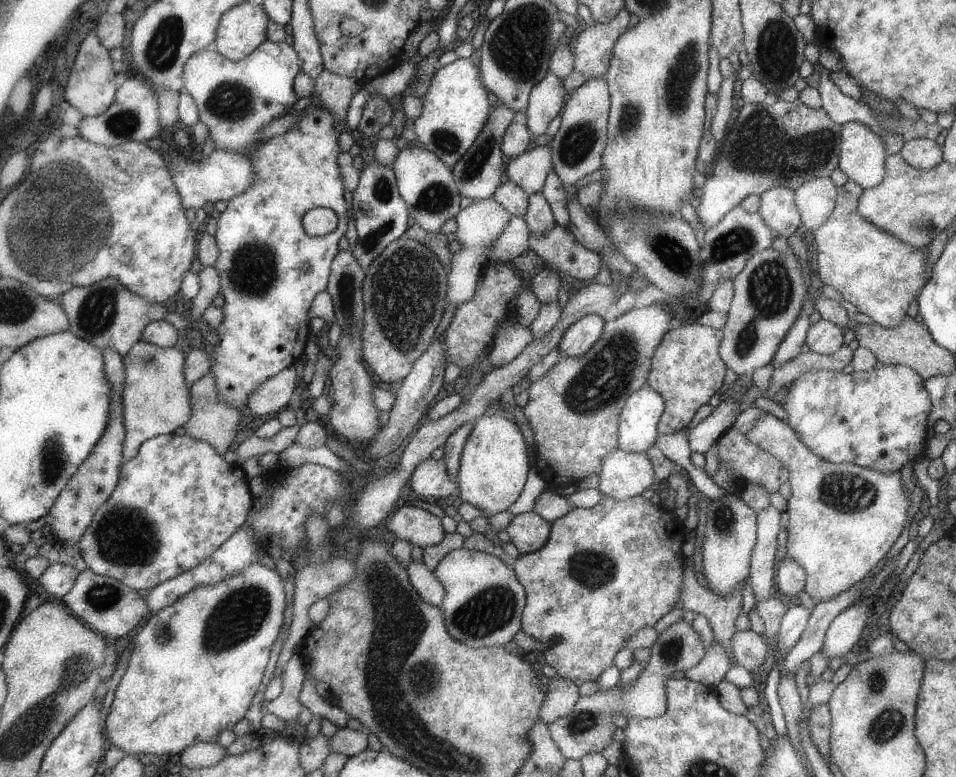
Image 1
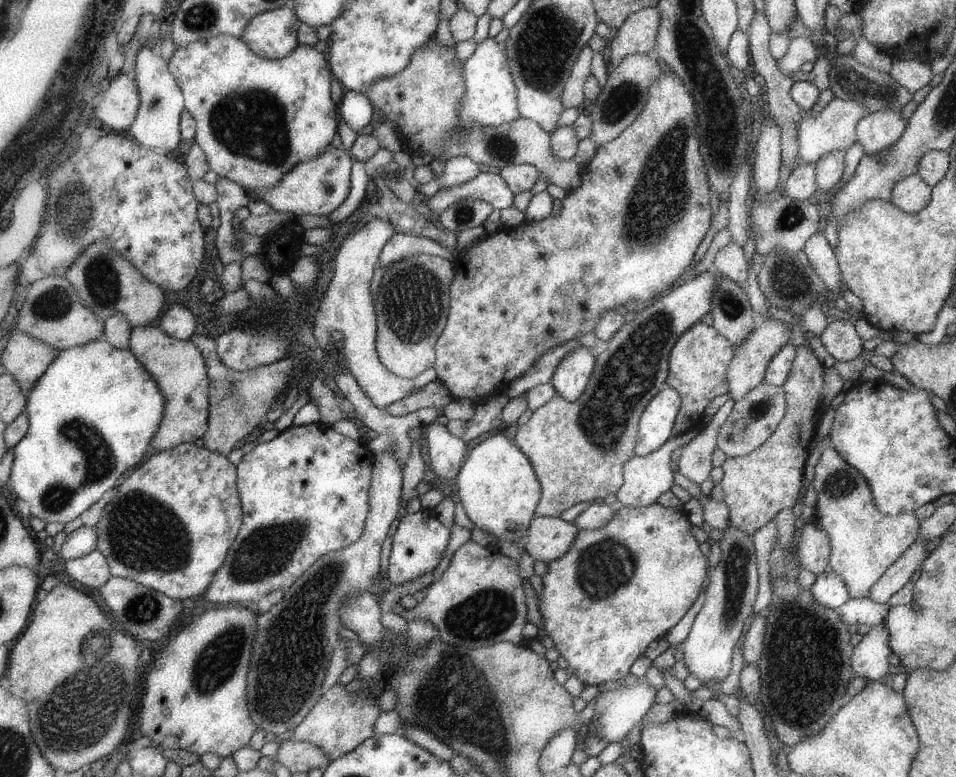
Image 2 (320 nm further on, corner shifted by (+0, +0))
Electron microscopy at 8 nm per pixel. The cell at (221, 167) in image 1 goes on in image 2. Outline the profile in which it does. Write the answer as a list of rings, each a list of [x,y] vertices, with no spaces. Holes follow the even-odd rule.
[[[335,146],[327,147],[322,155],[299,163],[285,175],[277,187],[264,189],[260,193],[260,198],[275,208],[276,212],[291,212],[295,216],[301,216],[301,214],[329,216],[349,198],[355,163],[351,152]]]

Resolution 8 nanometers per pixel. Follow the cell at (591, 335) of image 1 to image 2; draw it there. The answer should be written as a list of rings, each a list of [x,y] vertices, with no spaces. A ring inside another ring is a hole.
[[[580,344],[556,366],[550,378],[556,394],[569,402],[577,400],[585,391],[593,368],[594,357]]]

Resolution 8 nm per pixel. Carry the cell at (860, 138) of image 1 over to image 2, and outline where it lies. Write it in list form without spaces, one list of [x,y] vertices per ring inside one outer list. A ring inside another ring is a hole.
[[[900,110],[870,111],[859,119],[855,127],[855,143],[861,144],[865,155],[876,155],[876,152],[886,150],[902,136],[906,122]]]

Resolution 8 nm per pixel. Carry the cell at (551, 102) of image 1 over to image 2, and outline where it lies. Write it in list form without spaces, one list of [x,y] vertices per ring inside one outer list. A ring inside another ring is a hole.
[[[587,46],[582,47],[581,54],[574,62],[568,79],[563,85],[561,101],[566,108],[586,104],[583,89],[586,78],[591,75],[591,70],[589,69],[591,58],[593,58],[593,51]]]

